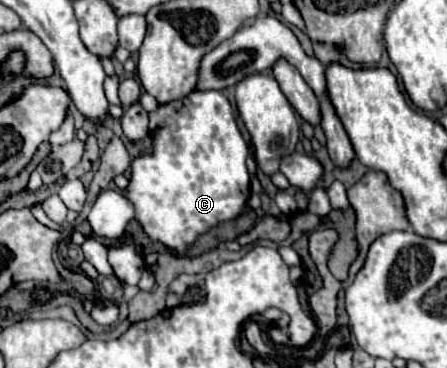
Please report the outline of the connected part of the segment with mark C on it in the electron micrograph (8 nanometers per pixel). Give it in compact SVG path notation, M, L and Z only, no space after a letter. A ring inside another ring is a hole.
M191 91L187 97L183 97L183 99L175 101L175 103L159 105L157 111L149 113L149 119L151 119L149 131L151 131L153 141L155 141L153 155L145 155L145 153L143 153L139 159L133 161L133 165L131 165L131 181L129 181L129 189L125 191L125 195L127 195L127 199L131 199L131 203L133 203L133 207L135 207L135 219L143 225L145 233L147 233L151 239L155 239L155 241L163 243L165 247L169 247L171 251L183 255L185 249L187 249L201 233L207 233L211 227L215 227L215 225L221 223L221 221L229 221L229 219L235 219L235 217L241 215L243 205L245 205L245 201L247 201L247 197L249 197L249 171L247 171L247 165L245 165L245 161L247 161L247 145L245 145L245 141L243 141L243 137L241 137L241 133L239 133L239 129L237 129L237 123L235 123L235 117L233 117L233 109L231 109L227 97L225 97L221 91Z

